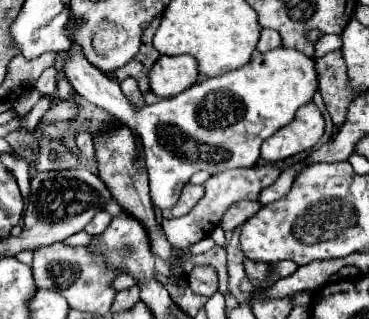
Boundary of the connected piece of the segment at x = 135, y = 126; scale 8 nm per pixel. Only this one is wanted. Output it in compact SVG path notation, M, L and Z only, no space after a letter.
M284 46L266 54L256 52L252 60L238 70L206 78L174 98L140 108L128 102L116 80L104 76L82 56L68 56L66 78L88 102L104 108L140 136L146 152L152 206L160 212L178 202L184 184L198 170L218 174L228 168L254 166L262 142L290 124L296 110L312 102L318 90L314 60L296 48Z

